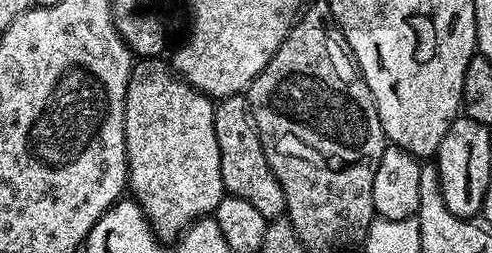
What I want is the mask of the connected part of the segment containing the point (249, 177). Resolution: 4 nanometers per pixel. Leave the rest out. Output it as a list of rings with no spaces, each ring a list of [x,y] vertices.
[[[245,96],[221,98],[214,106],[216,143],[220,143],[220,179],[224,179],[226,193],[232,197],[248,199],[260,215],[267,219],[278,219],[286,212],[284,187],[272,173],[264,147],[258,138],[254,120],[250,117],[250,106]]]

